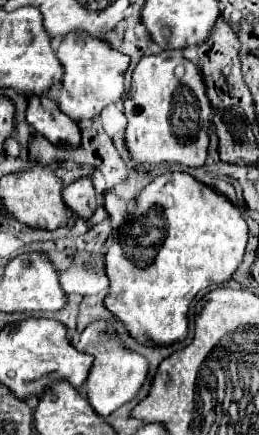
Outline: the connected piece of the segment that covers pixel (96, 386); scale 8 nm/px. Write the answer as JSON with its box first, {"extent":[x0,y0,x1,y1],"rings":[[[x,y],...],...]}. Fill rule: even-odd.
{"extent":[75,323,147,417],"rings":[[[91,323],[79,337],[75,349],[81,353],[89,353],[93,355],[93,365],[85,383],[85,391],[87,391],[87,399],[91,403],[91,407],[95,409],[95,413],[99,413],[99,417],[109,417],[115,409],[119,409],[123,403],[131,401],[145,377],[147,377],[147,359],[141,357],[139,353],[133,353],[129,349],[125,349],[119,341],[119,337],[99,337],[99,325]]]}

